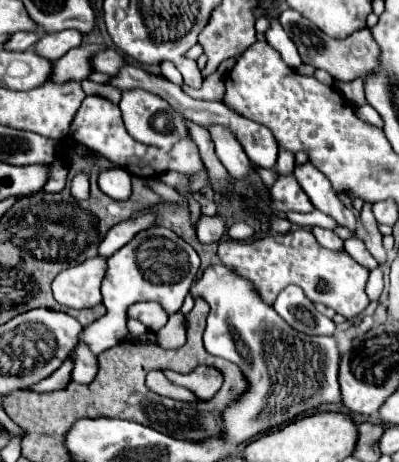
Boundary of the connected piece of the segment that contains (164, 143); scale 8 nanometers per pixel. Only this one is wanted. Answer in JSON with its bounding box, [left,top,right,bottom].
[119,89,189,149]

